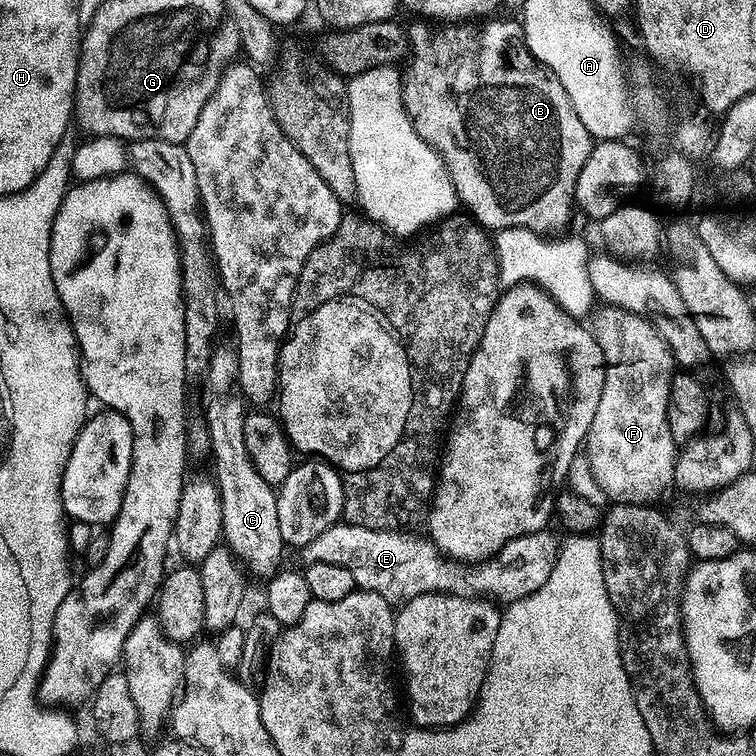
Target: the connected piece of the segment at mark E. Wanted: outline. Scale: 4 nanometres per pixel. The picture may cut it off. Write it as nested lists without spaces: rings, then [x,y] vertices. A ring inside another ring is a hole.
[[[337,522],[307,544],[302,549],[302,556],[308,562],[334,562],[334,566],[346,566],[346,570],[354,574],[357,589],[378,594],[393,606],[405,604],[427,592],[487,598],[500,606],[515,604],[536,593],[550,578],[556,565],[558,540],[548,530],[515,536],[492,556],[475,562],[449,558],[427,535],[415,536],[414,533],[412,530],[387,532]]]

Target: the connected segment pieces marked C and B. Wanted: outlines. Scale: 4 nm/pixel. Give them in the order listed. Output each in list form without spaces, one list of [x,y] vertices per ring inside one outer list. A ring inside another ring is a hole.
[[[217,343],[210,354],[202,377],[204,383],[204,424],[208,427],[208,440],[212,443],[212,456],[216,459],[214,479],[222,502],[223,539],[227,545],[248,559],[258,575],[271,578],[281,567],[286,545],[282,530],[278,530],[277,489],[258,474],[246,450],[244,418],[246,401],[238,382],[238,354],[233,345]]]
[[[519,19],[494,20],[484,22],[481,28],[467,28],[464,22],[416,22],[408,39],[410,55],[408,65],[402,68],[400,93],[406,114],[414,126],[414,130],[427,142],[444,160],[450,178],[456,187],[456,194],[461,205],[469,208],[477,224],[485,230],[501,228],[529,228],[531,232],[541,234],[551,233],[551,228],[560,228],[574,213],[574,195],[578,174],[582,174],[582,166],[586,166],[586,158],[590,158],[590,150],[594,143],[591,134],[582,126],[582,118],[574,114],[570,106],[570,98],[566,90],[562,90],[562,82],[544,65],[532,57],[530,50],[524,45],[524,30]]]

